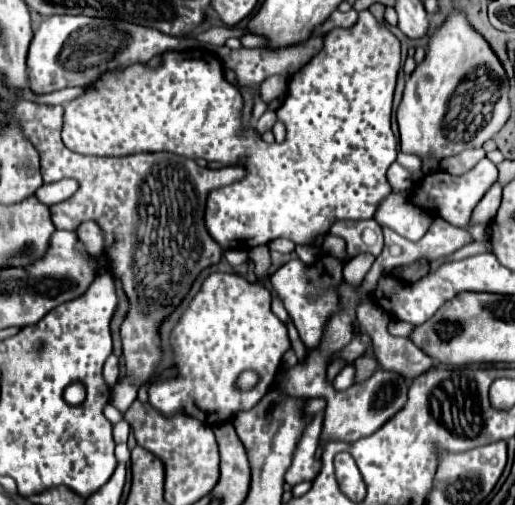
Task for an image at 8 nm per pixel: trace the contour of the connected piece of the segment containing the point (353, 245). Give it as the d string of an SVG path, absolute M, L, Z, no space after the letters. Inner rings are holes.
M375 219L365 221L335 221L329 229L329 235L343 237L347 247L347 255L355 257L359 253L373 253L375 257L383 249L383 231ZM368 244L373 244L369 247Z

